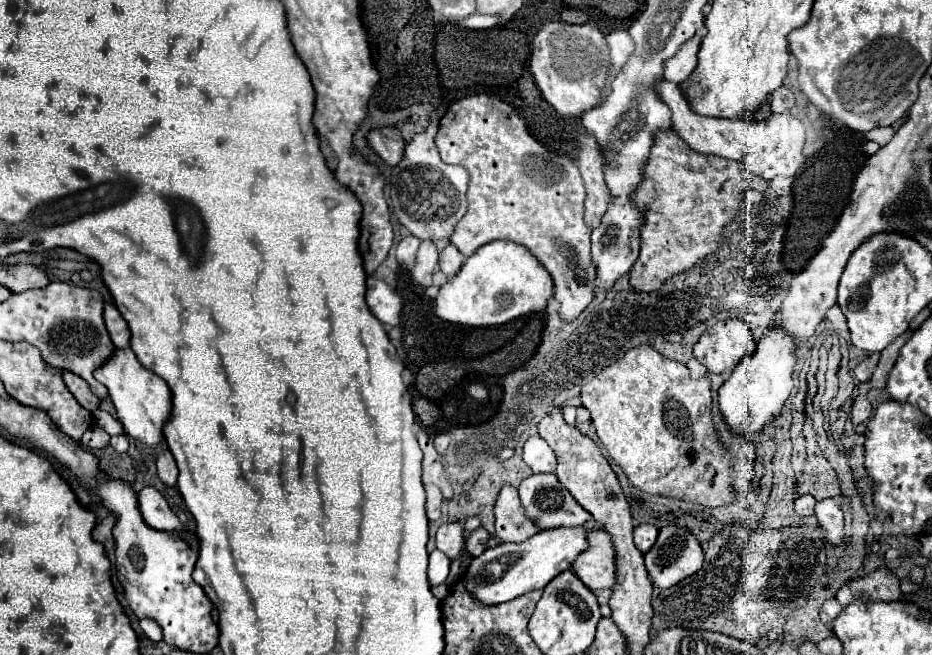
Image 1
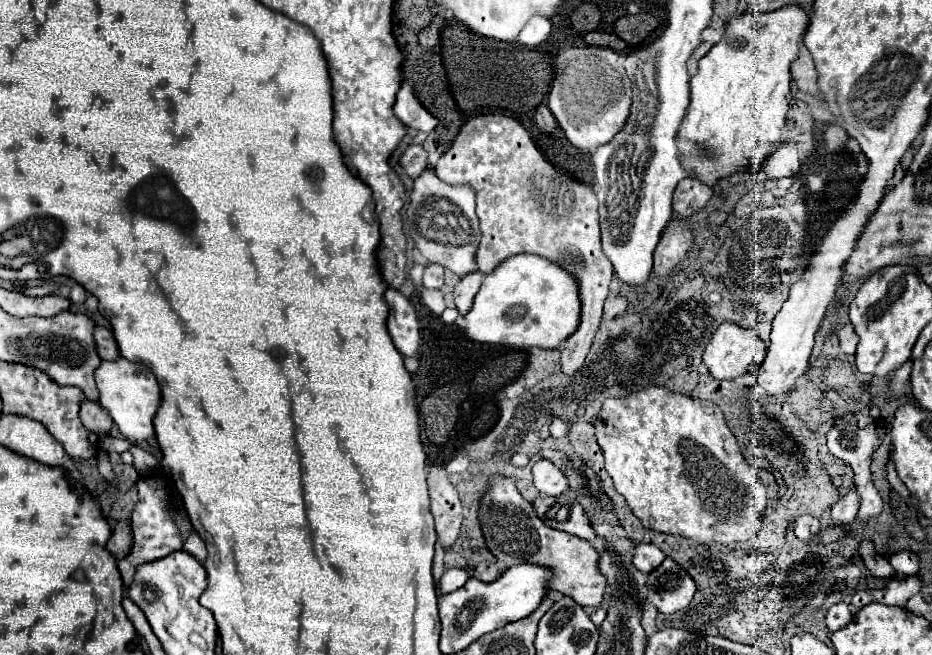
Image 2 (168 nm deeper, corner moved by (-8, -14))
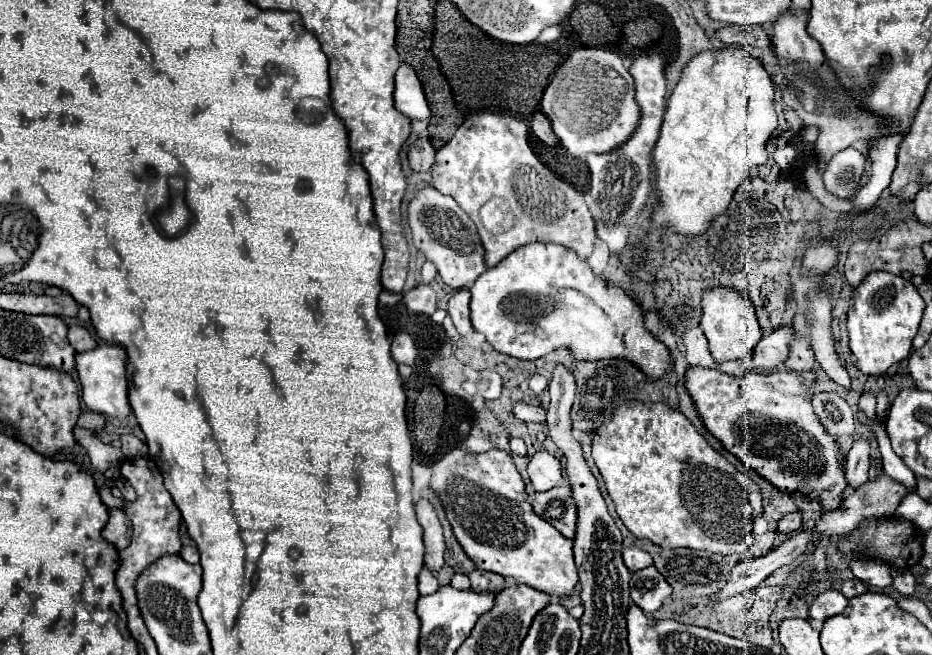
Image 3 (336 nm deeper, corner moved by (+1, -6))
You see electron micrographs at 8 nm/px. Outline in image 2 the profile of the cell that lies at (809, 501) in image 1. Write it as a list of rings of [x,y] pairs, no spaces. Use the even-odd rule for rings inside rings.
[[[799,516],[795,520],[795,536],[803,542],[817,540],[819,534],[819,520],[813,516]]]

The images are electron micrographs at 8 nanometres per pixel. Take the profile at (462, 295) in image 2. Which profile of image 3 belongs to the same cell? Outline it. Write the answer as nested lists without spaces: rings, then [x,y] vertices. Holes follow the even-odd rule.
[[[460,288],[458,292],[452,292],[450,300],[448,300],[448,314],[456,326],[456,330],[460,334],[468,334],[472,330],[472,324],[470,324],[470,308],[468,308],[468,302],[470,302],[470,290],[468,288]]]

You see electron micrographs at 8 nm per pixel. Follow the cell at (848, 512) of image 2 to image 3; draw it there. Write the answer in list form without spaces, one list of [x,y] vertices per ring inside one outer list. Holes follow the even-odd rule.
[[[856,440],[844,464],[844,480],[852,490],[858,490],[860,484],[868,482],[868,466],[870,466],[870,444],[866,440]]]

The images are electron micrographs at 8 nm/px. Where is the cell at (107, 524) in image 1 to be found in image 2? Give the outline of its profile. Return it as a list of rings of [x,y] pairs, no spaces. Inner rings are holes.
[[[121,518],[117,522],[117,526],[113,528],[113,534],[107,542],[107,550],[117,558],[125,558],[129,552],[131,552],[131,546],[133,546],[133,540],[131,540],[131,520],[127,518]]]

